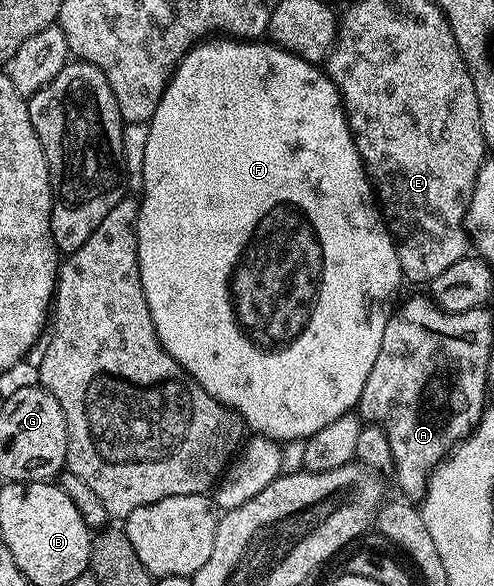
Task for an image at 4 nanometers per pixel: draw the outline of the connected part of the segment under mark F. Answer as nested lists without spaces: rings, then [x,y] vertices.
[[[205,39],[205,40],[202,40],[202,41],[201,41],[201,42],[200,42],[200,43],[198,43],[198,44],[196,44],[196,45],[194,45],[194,46],[193,46],[193,48],[191,48],[191,49],[189,49],[189,50],[188,50],[188,51],[187,51],[187,53],[186,53],[186,55],[185,55],[185,57],[184,57],[184,59],[182,59],[182,60],[181,60],[181,62],[179,62],[179,64],[177,64],[177,70],[176,70],[176,71],[174,71],[174,73],[173,73],[173,77],[172,77],[172,78],[171,78],[171,79],[170,79],[170,80],[169,80],[169,82],[167,82],[167,84],[166,84],[166,85],[165,85],[165,90],[164,90],[164,91],[163,91],[163,95],[162,95],[162,96],[161,96],[161,98],[160,98],[160,99],[159,99],[159,103],[158,103],[158,104],[157,104],[157,106],[156,106],[156,107],[155,107],[155,115],[154,115],[154,116],[153,116],[153,118],[151,118],[151,119],[150,119],[150,120],[149,120],[149,121],[148,121],[148,122],[147,122],[147,124],[148,124],[148,126],[149,126],[149,134],[148,134],[148,135],[147,135],[147,152],[145,152],[145,153],[144,153],[144,155],[143,155],[143,183],[142,183],[142,184],[141,184],[141,188],[140,188],[140,193],[139,193],[139,208],[138,208],[138,211],[137,211],[137,254],[138,254],[138,255],[139,255],[139,271],[140,271],[140,272],[141,272],[141,282],[142,282],[142,283],[143,283],[143,291],[144,291],[144,292],[145,292],[145,298],[146,298],[146,299],[147,299],[147,307],[148,307],[148,308],[149,308],[149,310],[150,310],[150,311],[151,311],[151,319],[152,319],[152,320],[153,320],[153,323],[154,323],[154,325],[155,325],[155,331],[156,331],[156,332],[157,332],[157,338],[158,338],[158,339],[159,339],[159,343],[163,343],[163,347],[164,347],[164,348],[165,348],[165,350],[167,350],[167,351],[168,351],[168,352],[169,352],[169,353],[170,353],[170,355],[172,355],[172,357],[174,357],[174,358],[175,358],[175,359],[176,359],[176,361],[177,361],[177,362],[179,362],[179,364],[180,364],[180,365],[181,365],[181,368],[182,368],[182,369],[184,369],[184,370],[185,370],[185,372],[186,372],[186,374],[188,374],[188,376],[191,376],[191,377],[193,377],[193,378],[194,378],[194,379],[195,379],[195,383],[199,383],[199,387],[203,387],[203,391],[207,391],[207,395],[211,395],[211,396],[212,396],[212,397],[213,397],[213,398],[214,398],[214,399],[215,399],[215,400],[216,400],[216,401],[218,401],[218,402],[219,402],[219,403],[223,403],[223,404],[224,404],[224,405],[228,405],[228,406],[229,406],[229,408],[231,408],[231,409],[234,409],[234,411],[235,411],[235,412],[236,412],[236,413],[238,413],[238,414],[239,414],[239,416],[241,416],[241,418],[243,418],[243,419],[244,419],[244,421],[245,421],[245,423],[246,423],[246,426],[248,426],[248,428],[249,428],[249,429],[250,429],[250,430],[252,430],[252,432],[253,432],[253,433],[254,433],[254,434],[257,434],[257,435],[260,435],[260,436],[262,436],[262,437],[270,437],[270,439],[272,439],[272,441],[275,441],[275,442],[278,442],[278,443],[286,443],[286,442],[289,442],[289,441],[295,441],[295,440],[299,440],[299,439],[301,439],[301,438],[307,438],[307,437],[310,437],[310,436],[311,436],[311,435],[315,435],[315,431],[323,431],[323,427],[327,427],[327,423],[335,423],[335,419],[339,419],[339,415],[343,415],[343,414],[344,414],[344,413],[351,413],[351,412],[354,412],[354,410],[356,410],[356,408],[357,408],[357,400],[359,400],[359,399],[360,399],[360,397],[361,397],[361,396],[362,396],[362,395],[363,395],[363,383],[367,383],[367,375],[371,375],[371,367],[375,367],[375,359],[376,359],[376,357],[378,357],[378,356],[379,356],[379,346],[380,346],[380,345],[381,345],[381,344],[382,344],[382,343],[383,343],[383,331],[387,331],[387,323],[388,323],[388,322],[389,322],[389,314],[390,314],[390,313],[392,313],[392,312],[393,312],[393,310],[394,310],[394,308],[395,308],[395,300],[394,300],[394,301],[393,301],[393,296],[395,296],[395,295],[396,295],[396,293],[397,293],[397,288],[399,288],[399,287],[400,287],[400,285],[403,285],[403,278],[402,278],[402,275],[401,275],[401,264],[400,264],[400,263],[399,263],[399,255],[398,255],[398,254],[397,254],[397,243],[396,243],[396,240],[395,240],[395,238],[394,238],[394,236],[393,236],[393,234],[392,234],[392,233],[390,233],[390,232],[389,232],[389,227],[388,227],[388,224],[387,224],[387,221],[386,221],[386,218],[385,218],[385,217],[384,217],[384,216],[383,216],[383,213],[382,213],[382,210],[381,210],[381,209],[380,209],[380,208],[379,208],[379,201],[378,201],[378,198],[377,198],[377,197],[376,197],[376,196],[375,196],[375,190],[374,190],[374,187],[373,187],[373,183],[372,183],[372,181],[370,181],[370,179],[369,179],[369,174],[368,174],[368,173],[366,173],[366,171],[365,171],[365,163],[364,163],[364,161],[362,161],[362,159],[361,159],[361,156],[360,156],[360,155],[359,155],[359,151],[358,151],[358,150],[357,150],[357,148],[356,148],[356,147],[355,147],[355,139],[354,139],[354,138],[353,138],[353,133],[352,133],[352,132],[351,132],[351,130],[349,130],[349,121],[348,121],[348,119],[346,119],[346,117],[345,117],[345,105],[344,105],[344,103],[343,103],[343,102],[341,102],[341,92],[339,92],[339,91],[338,91],[338,90],[337,90],[337,88],[336,88],[336,87],[335,87],[335,83],[334,83],[334,82],[333,82],[333,81],[332,81],[332,79],[331,79],[331,78],[329,78],[329,75],[328,75],[328,72],[326,72],[326,70],[325,70],[325,69],[324,69],[324,68],[321,68],[321,67],[318,67],[318,66],[317,66],[317,65],[316,65],[316,64],[314,64],[314,62],[312,62],[312,61],[304,61],[304,60],[303,60],[303,59],[299,59],[299,55],[295,55],[295,54],[294,54],[294,53],[292,53],[292,52],[291,52],[291,51],[287,51],[287,50],[286,50],[286,49],[282,49],[282,48],[281,48],[281,46],[280,46],[280,45],[278,45],[278,44],[276,44],[276,43],[270,43],[270,42],[269,42],[269,41],[268,41],[268,40],[265,40],[265,39]]]

